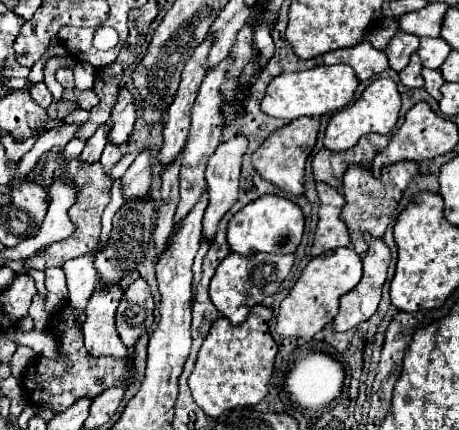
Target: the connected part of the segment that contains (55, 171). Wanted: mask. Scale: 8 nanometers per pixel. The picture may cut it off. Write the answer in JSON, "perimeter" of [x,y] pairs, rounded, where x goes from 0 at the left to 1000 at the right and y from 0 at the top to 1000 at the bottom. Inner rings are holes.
{"perimeter":[[[113,365],[96,398],[92,398],[92,421],[96,421],[96,440],[105,444],[105,435],[113,430],[113,421],[131,416],[131,412],[153,412],[161,426],[166,426],[166,440],[170,440],[170,467],[153,481],[148,500],[153,500],[153,514],[161,519],[161,542],[139,556],[139,560],[126,560],[126,565],[113,565],[92,593],[83,598],[65,598],[57,602],[57,626],[61,621],[74,621],[74,626],[105,626],[105,621],[135,621],[148,602],[166,602],[174,593],[187,593],[196,584],[205,584],[214,574],[214,560],[218,560],[218,505],[231,486],[231,477],[240,472],[240,435],[244,435],[244,421],[240,412],[222,398],[222,384],[218,379],[205,379],[205,384],[187,384],[179,379],[174,370],[161,370],[153,379],[139,379],[135,365]]]}

